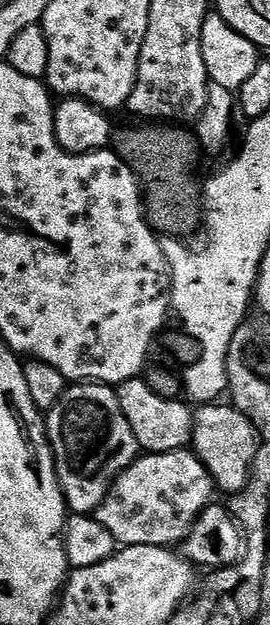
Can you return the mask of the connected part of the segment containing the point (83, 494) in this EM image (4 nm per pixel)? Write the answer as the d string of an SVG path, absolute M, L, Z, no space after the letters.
M72 383L64 390L62 399L53 409L47 410L46 428L48 442L52 448L52 457L56 461L56 474L60 480L60 490L64 493L64 504L72 513L95 514L106 499L112 484L118 479L126 467L135 463L141 452L138 439L134 439L134 430L122 411L122 403L118 403L116 389L110 385L99 383Z

